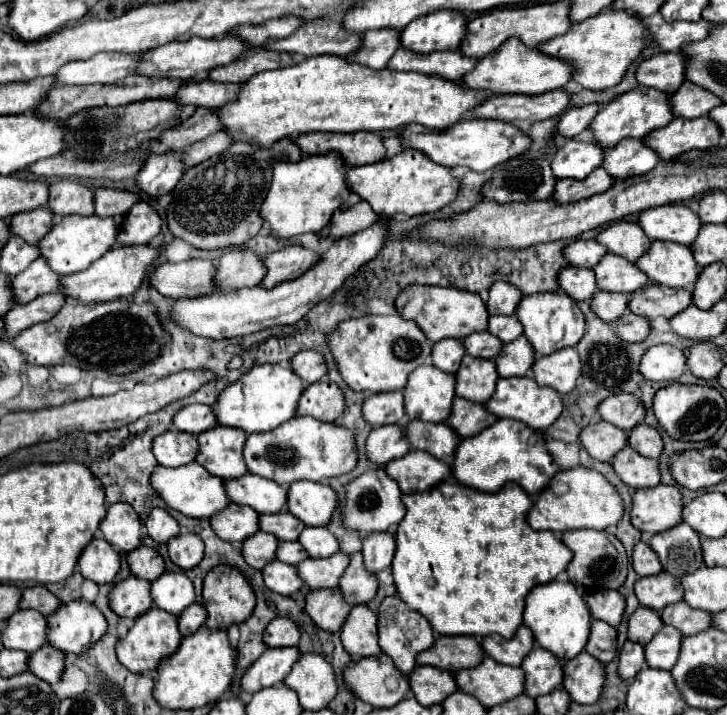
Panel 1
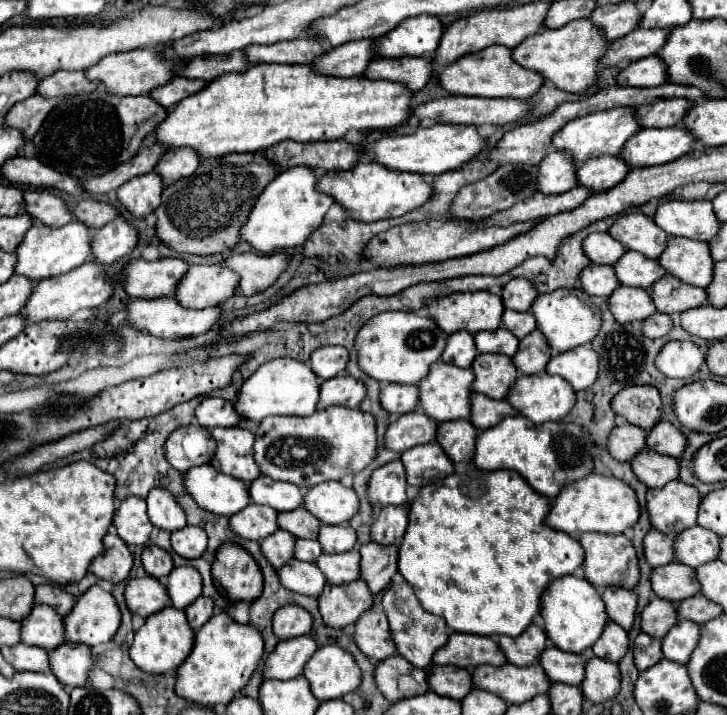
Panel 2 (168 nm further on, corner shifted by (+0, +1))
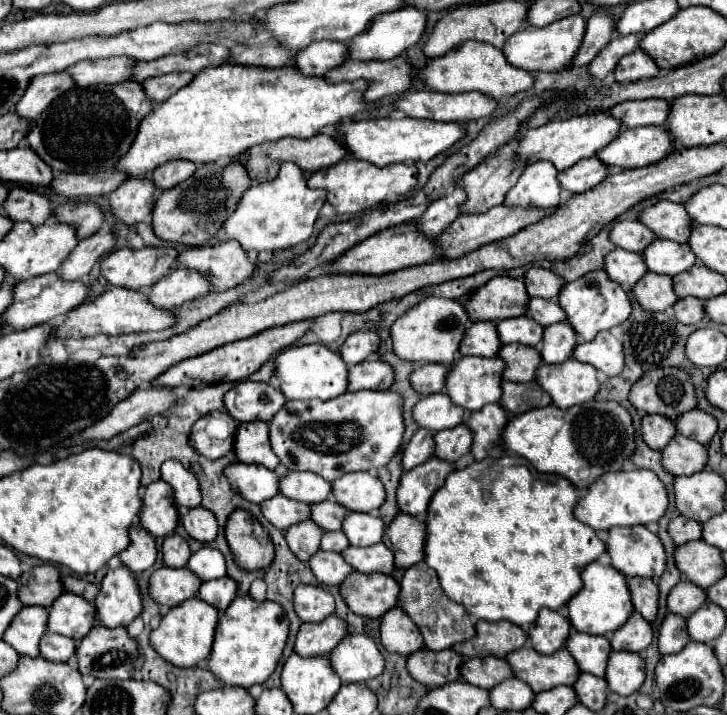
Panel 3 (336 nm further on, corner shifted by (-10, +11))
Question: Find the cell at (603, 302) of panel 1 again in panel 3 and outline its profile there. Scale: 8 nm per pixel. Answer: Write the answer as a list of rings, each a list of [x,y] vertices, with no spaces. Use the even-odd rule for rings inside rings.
[[[648,272],[630,292],[636,302],[648,310],[648,312],[664,312],[668,306],[672,306],[678,296],[672,290],[672,278],[660,276]]]

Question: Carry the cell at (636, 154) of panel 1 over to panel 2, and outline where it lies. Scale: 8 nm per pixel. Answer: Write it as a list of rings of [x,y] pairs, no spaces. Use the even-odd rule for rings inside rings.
[[[594,158],[594,162],[584,162],[576,170],[576,180],[580,186],[590,188],[592,192],[608,190],[616,186],[626,174],[628,166],[618,158]]]

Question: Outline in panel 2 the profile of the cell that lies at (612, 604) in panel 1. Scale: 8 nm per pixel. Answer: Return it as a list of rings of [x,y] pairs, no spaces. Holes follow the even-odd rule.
[[[608,586],[602,592],[606,602],[606,612],[612,622],[618,622],[624,630],[630,630],[636,618],[638,594],[634,590],[626,590],[622,586]]]

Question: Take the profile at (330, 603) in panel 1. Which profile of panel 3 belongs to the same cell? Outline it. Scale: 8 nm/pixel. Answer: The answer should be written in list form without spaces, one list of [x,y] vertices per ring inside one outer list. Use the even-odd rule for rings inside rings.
[[[352,572],[346,576],[346,580],[340,584],[342,600],[348,604],[348,608],[362,616],[362,618],[380,618],[384,612],[396,606],[398,598],[398,584],[390,574],[360,574]]]

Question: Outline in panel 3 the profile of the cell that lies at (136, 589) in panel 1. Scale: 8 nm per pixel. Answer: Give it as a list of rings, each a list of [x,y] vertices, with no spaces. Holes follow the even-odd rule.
[[[158,568],[148,580],[148,594],[154,602],[166,606],[178,606],[180,602],[194,598],[200,588],[200,580],[188,568]]]

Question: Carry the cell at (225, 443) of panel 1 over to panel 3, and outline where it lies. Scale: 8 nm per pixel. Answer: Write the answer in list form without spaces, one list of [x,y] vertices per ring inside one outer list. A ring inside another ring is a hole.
[[[242,422],[236,430],[234,452],[244,464],[260,464],[272,470],[280,464],[278,456],[270,448],[266,422]]]

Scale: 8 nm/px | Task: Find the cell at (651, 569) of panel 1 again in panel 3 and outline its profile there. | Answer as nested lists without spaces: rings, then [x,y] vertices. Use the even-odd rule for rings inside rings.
[[[676,516],[668,524],[668,534],[674,540],[674,544],[680,546],[680,544],[686,544],[686,542],[692,542],[692,540],[700,540],[702,528],[694,520],[688,520],[684,516]]]

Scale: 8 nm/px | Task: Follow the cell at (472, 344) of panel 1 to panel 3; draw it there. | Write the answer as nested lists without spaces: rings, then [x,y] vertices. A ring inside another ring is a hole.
[[[518,316],[518,318],[506,318],[506,320],[498,322],[496,330],[498,330],[502,344],[518,342],[518,344],[526,344],[526,346],[536,346],[542,340],[544,328],[528,316]]]

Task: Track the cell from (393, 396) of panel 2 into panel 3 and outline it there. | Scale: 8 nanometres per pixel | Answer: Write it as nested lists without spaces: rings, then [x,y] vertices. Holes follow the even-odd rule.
[[[422,364],[420,368],[416,368],[410,374],[410,386],[422,394],[436,394],[440,390],[444,390],[444,378],[446,378],[448,368],[442,364]]]

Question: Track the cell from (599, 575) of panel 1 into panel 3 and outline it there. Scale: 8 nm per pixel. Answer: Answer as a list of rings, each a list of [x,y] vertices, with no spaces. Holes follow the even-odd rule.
[[[646,526],[610,528],[606,552],[610,554],[612,568],[624,576],[658,578],[666,568],[662,542]]]

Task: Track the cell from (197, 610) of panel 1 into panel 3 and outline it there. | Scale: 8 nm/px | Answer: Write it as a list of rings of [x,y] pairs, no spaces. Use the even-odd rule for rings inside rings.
[[[228,576],[218,578],[218,580],[208,580],[200,586],[200,598],[208,604],[212,604],[214,608],[218,608],[218,612],[226,610],[228,604],[236,598],[236,582]]]

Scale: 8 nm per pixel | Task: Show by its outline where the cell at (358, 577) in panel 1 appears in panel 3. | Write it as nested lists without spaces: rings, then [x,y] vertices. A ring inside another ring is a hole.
[[[398,514],[386,528],[382,542],[388,544],[388,548],[394,552],[396,568],[408,568],[424,558],[424,532],[424,522],[408,514]]]

